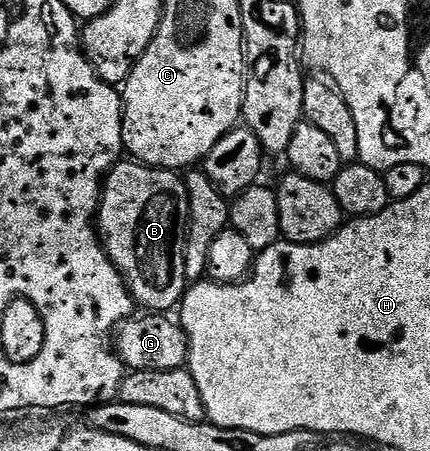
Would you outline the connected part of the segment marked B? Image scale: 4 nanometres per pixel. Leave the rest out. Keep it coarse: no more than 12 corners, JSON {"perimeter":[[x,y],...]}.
{"perimeter":[[121,160],[97,229],[136,303],[189,289],[187,183]]}

